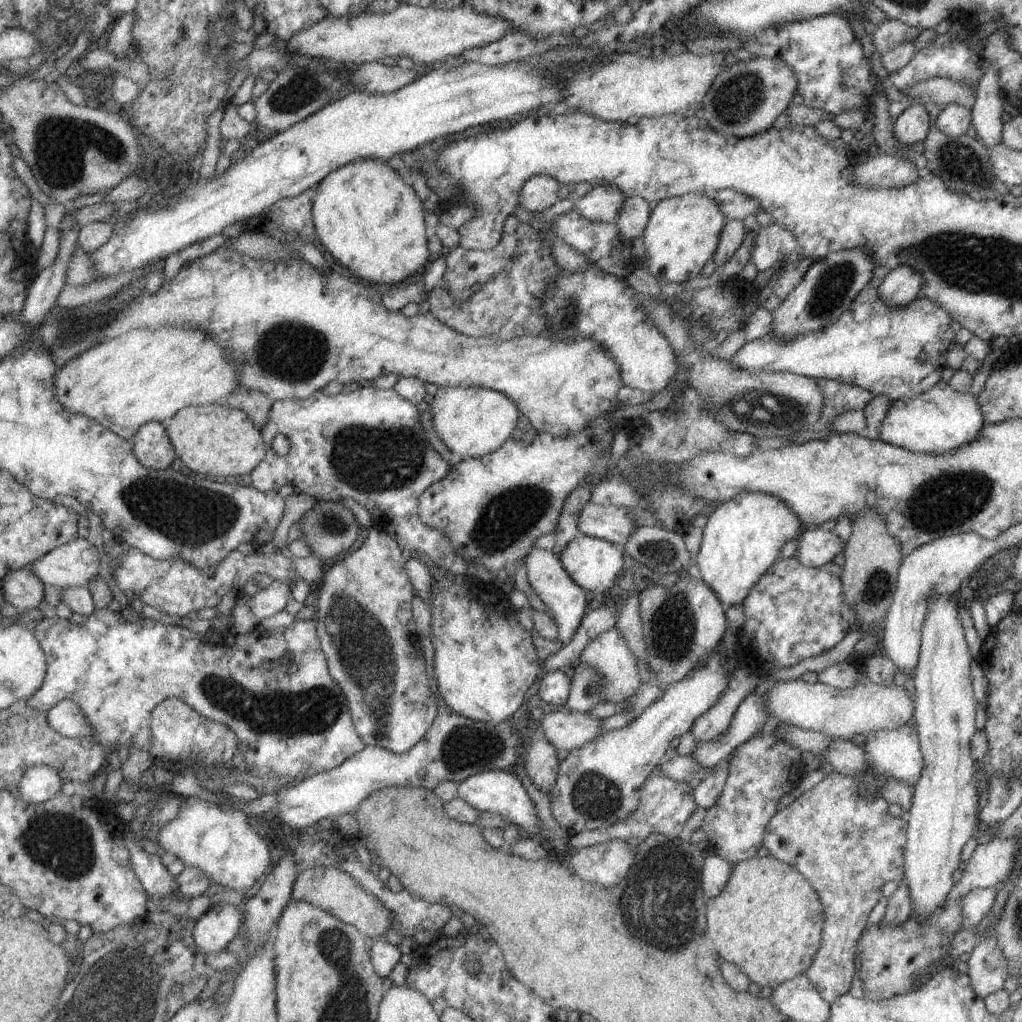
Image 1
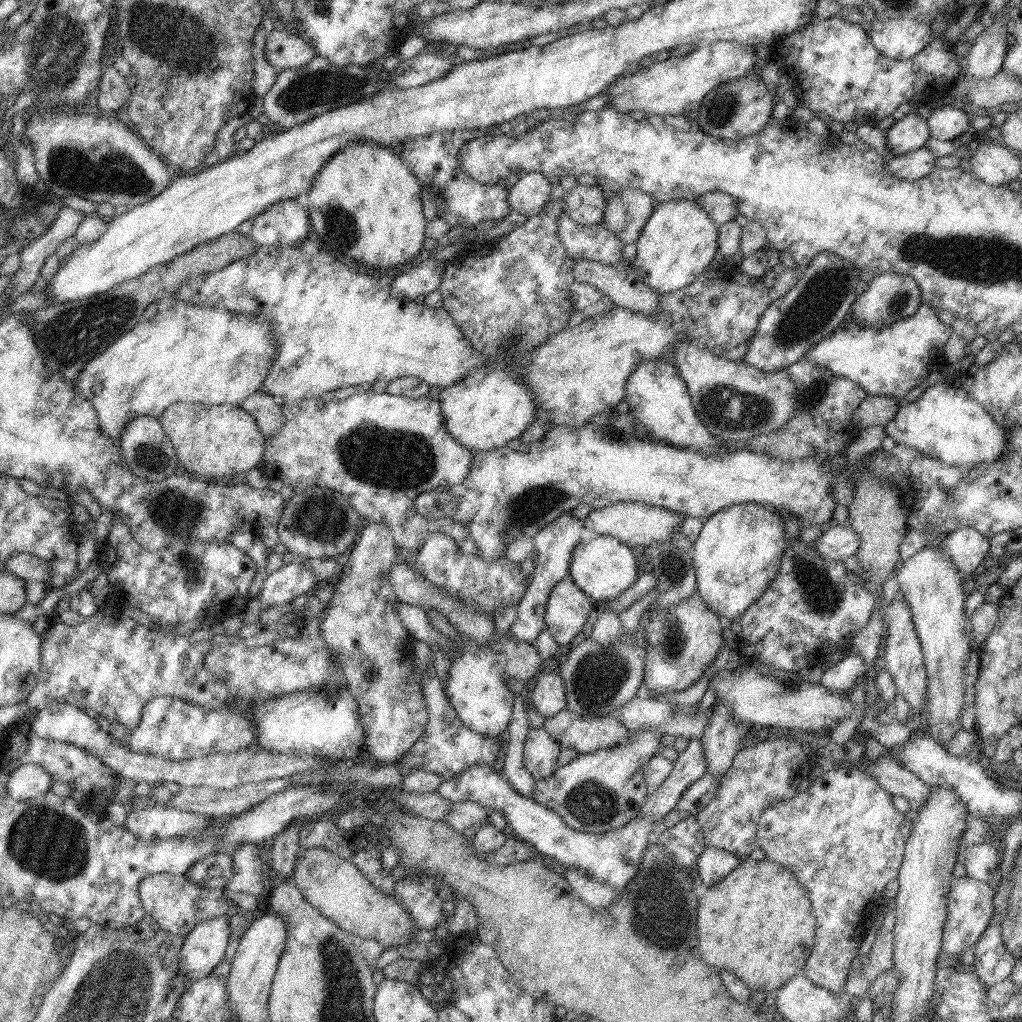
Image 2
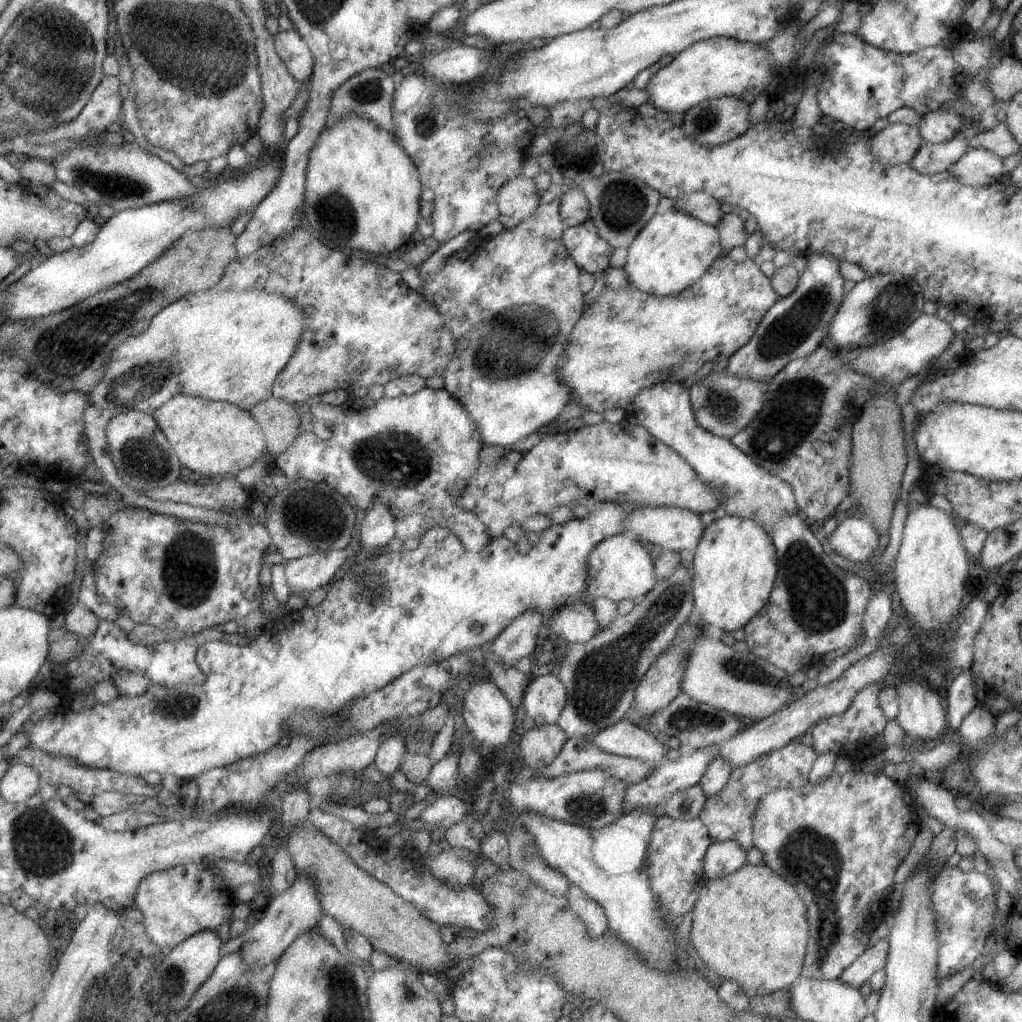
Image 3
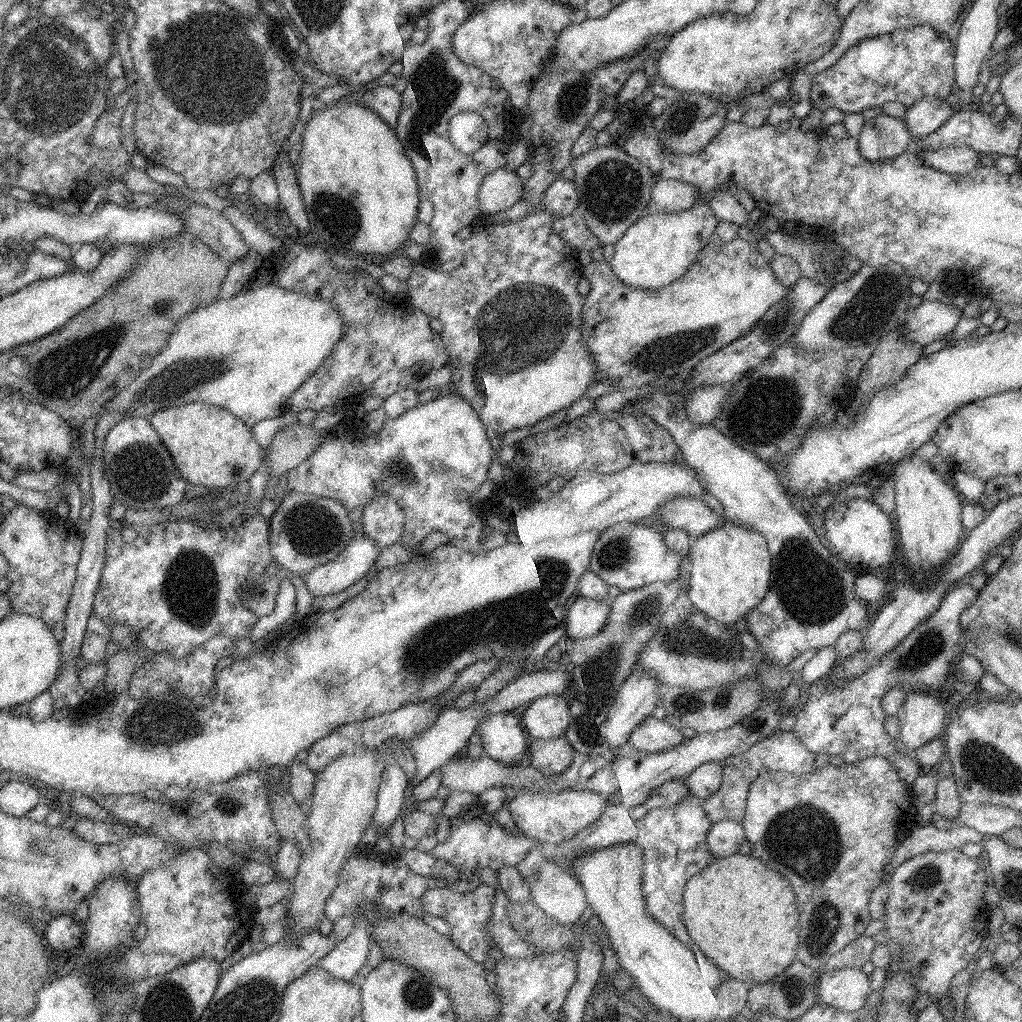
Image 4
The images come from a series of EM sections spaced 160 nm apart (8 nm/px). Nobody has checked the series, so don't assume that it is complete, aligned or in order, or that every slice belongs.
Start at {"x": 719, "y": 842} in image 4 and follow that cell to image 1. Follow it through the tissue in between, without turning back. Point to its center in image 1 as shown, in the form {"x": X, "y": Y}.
{"x": 715, "y": 872}

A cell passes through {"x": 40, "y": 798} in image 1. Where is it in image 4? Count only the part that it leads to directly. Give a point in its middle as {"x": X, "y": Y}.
{"x": 16, "y": 799}

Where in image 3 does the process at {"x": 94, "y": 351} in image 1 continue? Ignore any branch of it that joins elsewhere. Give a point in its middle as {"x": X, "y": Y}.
{"x": 217, "y": 344}

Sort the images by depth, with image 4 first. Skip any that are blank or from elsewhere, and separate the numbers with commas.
4, 3, 2, 1

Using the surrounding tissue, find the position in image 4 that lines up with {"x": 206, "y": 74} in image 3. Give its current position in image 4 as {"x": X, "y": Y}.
{"x": 210, "y": 88}

